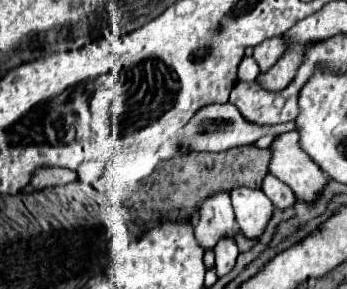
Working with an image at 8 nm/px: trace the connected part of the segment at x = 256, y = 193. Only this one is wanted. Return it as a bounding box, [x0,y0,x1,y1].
[231,188,273,240]

